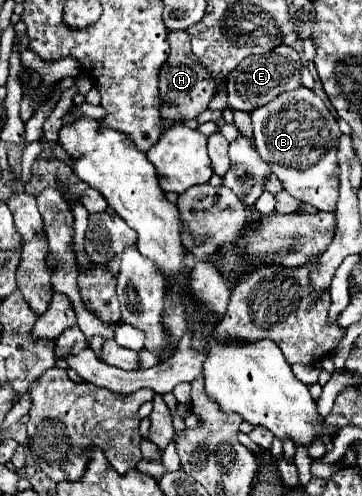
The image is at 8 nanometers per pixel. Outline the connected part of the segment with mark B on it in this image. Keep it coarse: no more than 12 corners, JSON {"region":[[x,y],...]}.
{"region":[[285,91],[251,121],[283,189],[339,200],[341,131],[321,97]]}

